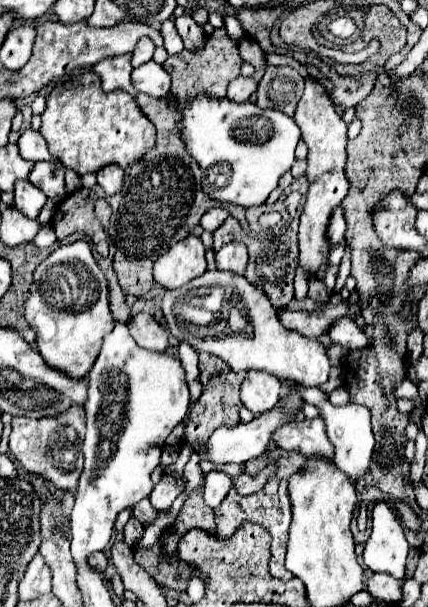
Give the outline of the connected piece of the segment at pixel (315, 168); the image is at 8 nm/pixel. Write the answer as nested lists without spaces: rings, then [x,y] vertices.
[[[315,78],[305,80],[305,92],[297,104],[295,122],[301,128],[301,138],[307,144],[307,170],[305,176],[309,180],[309,194],[303,206],[303,214],[299,218],[298,247],[299,264],[309,276],[317,276],[329,258],[329,240],[327,240],[327,224],[331,218],[331,210],[341,204],[341,200],[349,192],[349,182],[345,178],[345,144],[347,144],[347,124],[333,110],[327,90]]]

